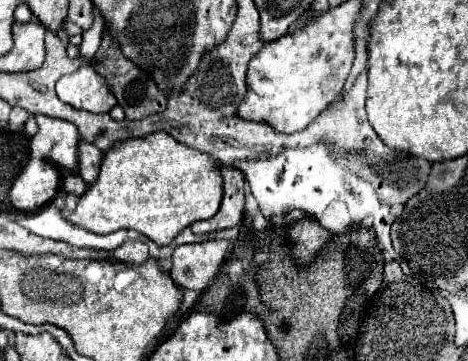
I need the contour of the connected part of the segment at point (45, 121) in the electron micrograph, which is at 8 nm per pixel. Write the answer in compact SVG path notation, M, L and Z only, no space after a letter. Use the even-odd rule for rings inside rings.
M36 114L38 132L30 138L30 154L34 158L58 164L64 170L78 170L76 164L76 148L80 144L80 136L74 124L68 120Z

